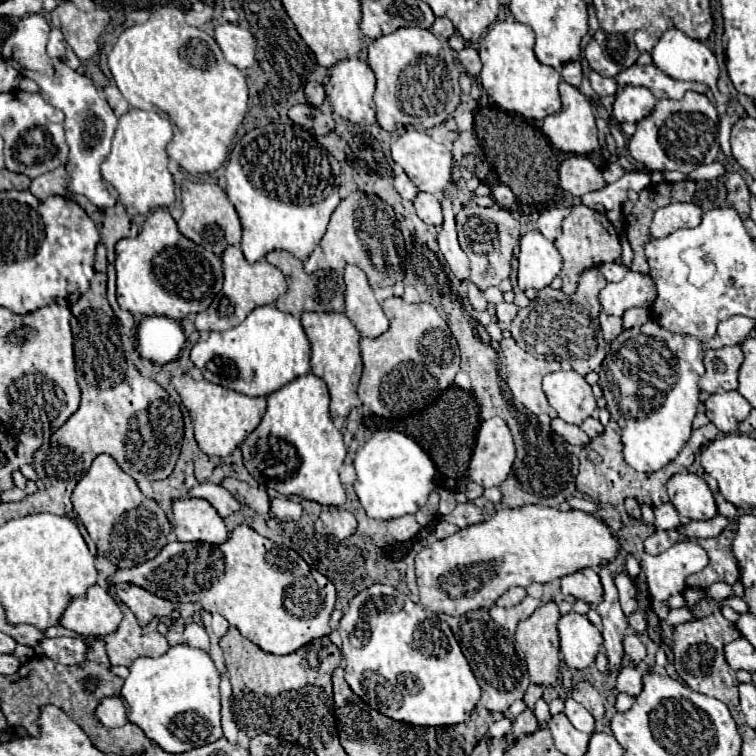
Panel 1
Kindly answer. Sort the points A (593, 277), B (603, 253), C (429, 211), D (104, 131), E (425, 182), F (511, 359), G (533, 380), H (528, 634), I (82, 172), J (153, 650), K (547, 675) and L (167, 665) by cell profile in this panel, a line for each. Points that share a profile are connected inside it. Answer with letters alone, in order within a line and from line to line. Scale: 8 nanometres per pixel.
A
B
C
D I
E
F G
H K
J
L

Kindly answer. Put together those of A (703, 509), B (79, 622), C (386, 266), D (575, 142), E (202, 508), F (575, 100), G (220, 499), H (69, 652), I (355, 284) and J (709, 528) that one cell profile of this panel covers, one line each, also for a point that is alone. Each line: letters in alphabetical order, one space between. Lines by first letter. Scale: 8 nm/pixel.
A
B
C
D F
E
G
H
I
J

